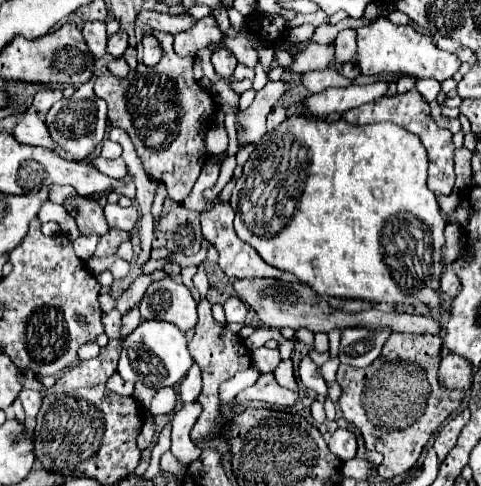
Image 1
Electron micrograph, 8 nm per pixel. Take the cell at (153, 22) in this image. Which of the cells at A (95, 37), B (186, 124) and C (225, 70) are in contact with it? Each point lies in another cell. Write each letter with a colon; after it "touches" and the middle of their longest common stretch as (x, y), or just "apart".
A: apart
B: touches (153, 29)
C: apart

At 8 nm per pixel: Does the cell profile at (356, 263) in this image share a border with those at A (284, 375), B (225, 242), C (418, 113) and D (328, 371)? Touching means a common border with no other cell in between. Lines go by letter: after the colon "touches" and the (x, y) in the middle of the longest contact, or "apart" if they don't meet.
A: apart
B: touches (248, 243)
C: touches (406, 131)
D: apart

